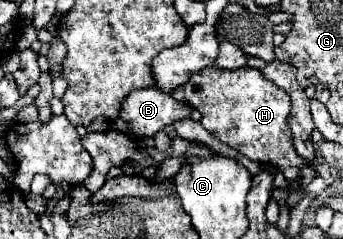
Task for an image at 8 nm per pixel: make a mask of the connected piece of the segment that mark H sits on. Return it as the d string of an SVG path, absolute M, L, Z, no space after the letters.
M216 66L204 68L190 76L184 84L186 102L192 104L200 114L200 124L226 146L258 164L272 164L286 176L290 184L312 184L318 176L308 160L298 156L292 144L292 132L288 126L290 96L274 82L266 80L256 68L222 70Z

